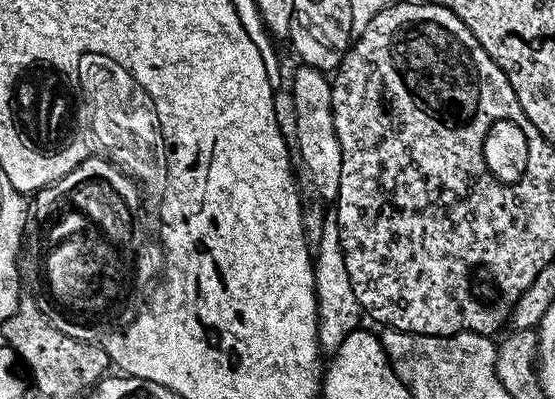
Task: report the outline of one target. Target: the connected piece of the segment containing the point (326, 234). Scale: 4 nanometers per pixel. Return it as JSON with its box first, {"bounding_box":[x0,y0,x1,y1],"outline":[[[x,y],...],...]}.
{"bounding_box":[314,214,362,353],"outline":[[[335,214],[324,217],[322,241],[314,251],[314,270],[316,273],[316,320],[321,352],[331,353],[350,337],[352,331],[361,326],[362,312],[358,297],[354,297],[354,285],[350,273],[346,273],[346,257],[340,244],[340,230]]]}

